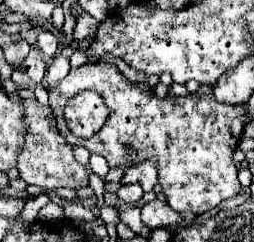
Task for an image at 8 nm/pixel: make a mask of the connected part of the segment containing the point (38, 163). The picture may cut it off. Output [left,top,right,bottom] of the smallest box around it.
[17,101,89,189]

